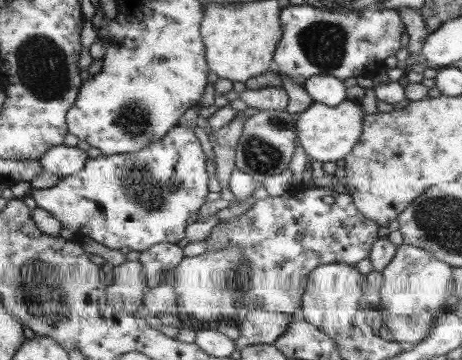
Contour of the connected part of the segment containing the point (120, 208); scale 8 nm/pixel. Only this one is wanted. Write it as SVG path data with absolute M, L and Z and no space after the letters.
M183 124L174 126L160 141L150 143L140 151L88 158L77 174L59 178L49 189L31 188L29 194L36 207L58 220L61 228L86 235L108 249L128 247L130 251L141 252L156 244L177 244L184 237L185 229L197 221L198 207L208 195L206 183L204 153L190 127Z

